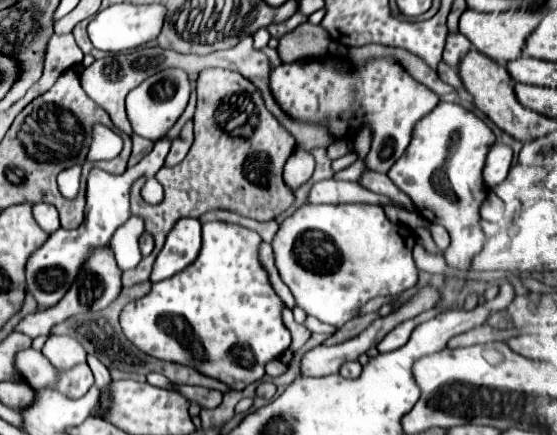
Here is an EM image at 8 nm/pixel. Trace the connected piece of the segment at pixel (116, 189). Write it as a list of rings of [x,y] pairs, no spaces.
[[[159,139],[155,143],[155,149],[151,155],[147,155],[139,165],[129,167],[133,171],[125,171],[123,175],[111,175],[107,171],[93,168],[87,178],[85,221],[77,229],[57,229],[49,235],[45,245],[31,255],[31,261],[27,263],[27,289],[37,299],[39,309],[53,307],[59,303],[59,299],[69,291],[73,279],[77,279],[83,263],[91,257],[91,253],[99,247],[107,247],[117,227],[127,223],[131,217],[129,209],[129,193],[131,185],[143,175],[143,173],[155,173],[169,153],[171,143],[167,139]]]

